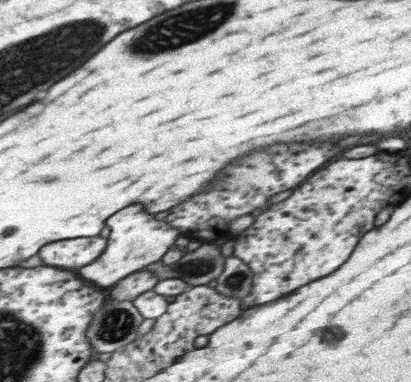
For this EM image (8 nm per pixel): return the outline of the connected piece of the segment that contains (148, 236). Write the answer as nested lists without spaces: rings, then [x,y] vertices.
[[[135,205],[135,207],[127,207],[123,209],[119,215],[111,217],[111,223],[107,223],[111,233],[109,233],[109,247],[103,253],[103,259],[97,259],[95,263],[83,267],[79,271],[79,275],[83,275],[83,279],[95,283],[95,285],[103,285],[103,287],[114,287],[119,283],[119,279],[125,279],[128,275],[135,272],[145,270],[147,266],[162,261],[166,257],[166,253],[171,251],[171,247],[175,246],[177,237],[182,234],[179,227],[171,227],[171,223],[167,223],[166,219],[157,220],[153,215],[143,211],[143,205]]]

